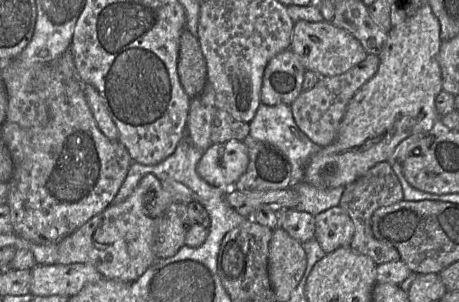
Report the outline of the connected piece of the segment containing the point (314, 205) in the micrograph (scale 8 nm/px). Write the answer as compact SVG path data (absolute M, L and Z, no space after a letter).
M306 182L295 183L293 188L300 197L296 207L299 211L305 211L313 216L325 210L339 206L345 187L339 186L332 189L316 188Z

